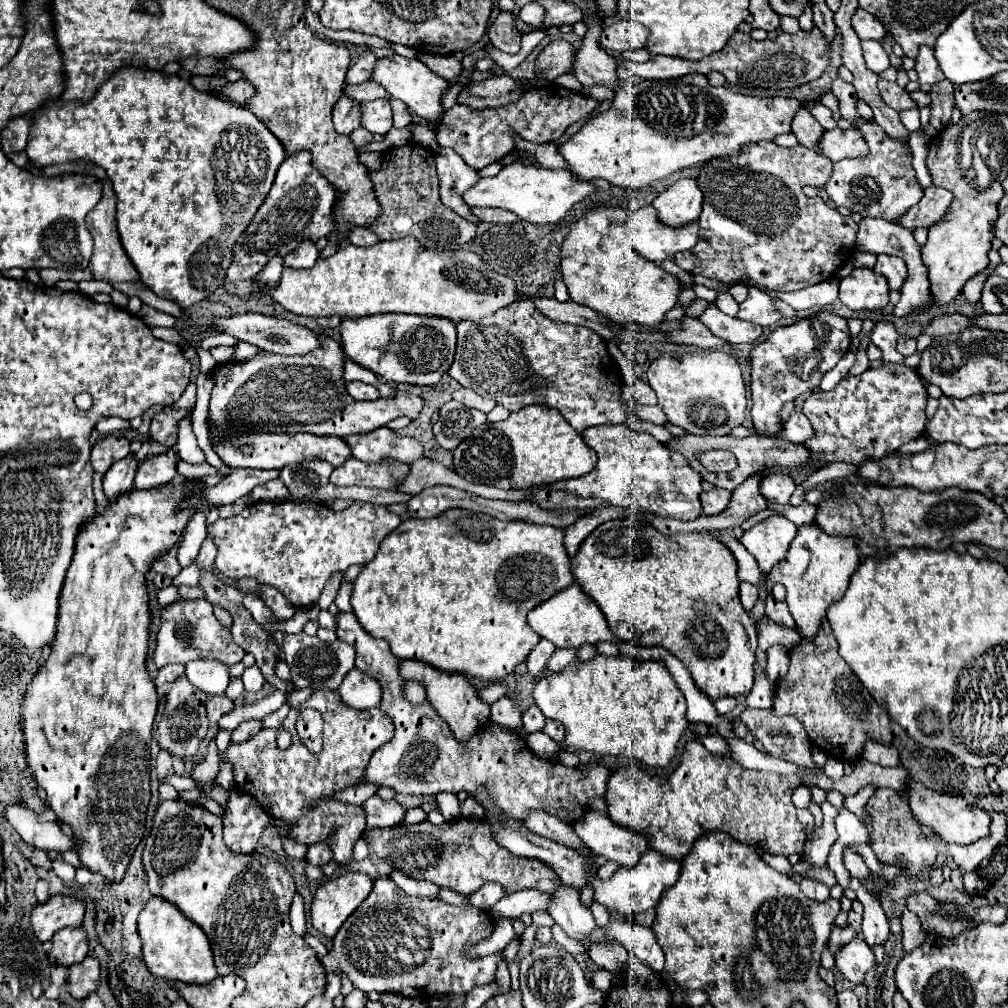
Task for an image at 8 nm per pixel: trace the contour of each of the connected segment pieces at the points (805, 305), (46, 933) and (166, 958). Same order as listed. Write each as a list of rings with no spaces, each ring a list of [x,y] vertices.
[[[830,278],[824,280],[820,284],[808,286],[804,290],[798,292],[780,293],[780,292],[767,292],[771,298],[779,298],[784,300],[786,304],[790,304],[796,310],[808,310],[808,308],[822,308],[832,304],[838,298],[838,278]]]
[[[52,896],[32,910],[32,928],[38,940],[48,942],[60,928],[82,926],[86,902],[76,896]]]
[[[152,896],[138,916],[138,932],[142,938],[144,964],[154,976],[190,984],[206,984],[218,976],[206,934],[192,920],[186,920],[170,902]]]

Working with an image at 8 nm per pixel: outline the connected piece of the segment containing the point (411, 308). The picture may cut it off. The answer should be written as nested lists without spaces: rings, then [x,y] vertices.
[[[400,238],[390,242],[378,242],[370,248],[356,248],[344,244],[334,256],[318,258],[314,268],[284,268],[278,286],[264,286],[268,298],[286,310],[320,318],[320,316],[342,316],[342,318],[362,318],[386,312],[406,312],[406,314],[426,314],[426,316],[444,316],[452,322],[460,320],[480,320],[494,314],[498,308],[508,306],[516,300],[516,286],[512,278],[488,270],[480,256],[474,252],[436,252],[418,244],[414,238]]]

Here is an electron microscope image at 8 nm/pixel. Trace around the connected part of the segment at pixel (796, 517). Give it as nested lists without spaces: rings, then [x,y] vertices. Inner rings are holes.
[[[804,502],[800,506],[790,506],[790,504],[768,504],[770,510],[774,510],[776,514],[782,514],[786,516],[788,520],[792,520],[796,526],[802,526],[802,524],[810,524],[814,522],[814,512],[818,512],[818,504],[810,504],[810,502]]]

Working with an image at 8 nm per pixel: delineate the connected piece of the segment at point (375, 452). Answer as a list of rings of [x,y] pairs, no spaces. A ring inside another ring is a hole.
[[[386,426],[376,428],[366,434],[346,436],[354,458],[362,462],[380,464],[382,460],[396,460],[402,464],[412,464],[422,456],[422,446],[418,440],[402,436]]]

